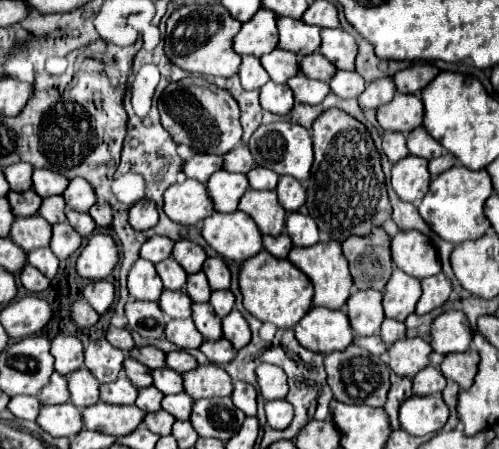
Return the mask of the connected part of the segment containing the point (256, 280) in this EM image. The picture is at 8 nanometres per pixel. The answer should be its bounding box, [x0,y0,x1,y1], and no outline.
[238,250,312,328]

